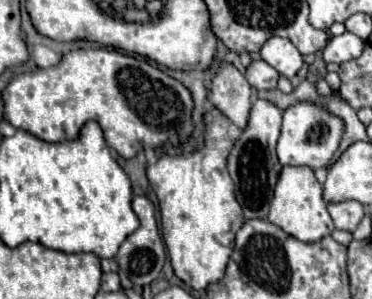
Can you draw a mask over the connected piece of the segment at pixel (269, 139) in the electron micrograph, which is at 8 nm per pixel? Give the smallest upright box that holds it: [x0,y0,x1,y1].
[228,99,282,219]

